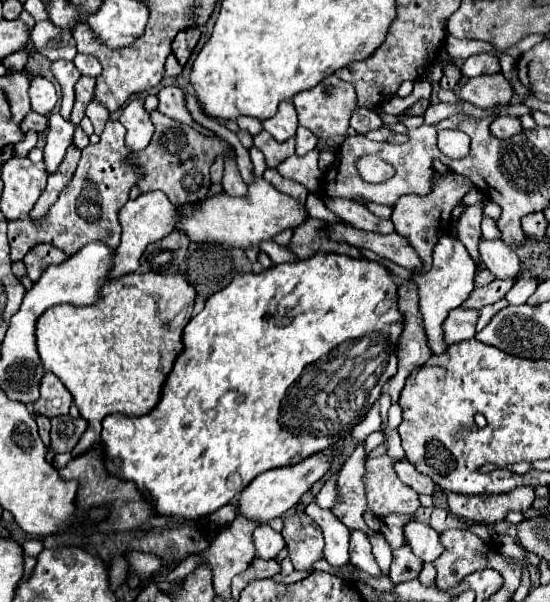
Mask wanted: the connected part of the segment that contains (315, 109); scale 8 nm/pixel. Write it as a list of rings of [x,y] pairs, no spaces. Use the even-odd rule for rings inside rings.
[[[328,76],[318,86],[314,86],[312,90],[304,90],[304,92],[296,94],[294,106],[298,112],[298,122],[302,126],[306,126],[308,130],[312,130],[314,134],[318,134],[320,140],[324,142],[326,138],[334,136],[334,134],[346,134],[348,132],[350,112],[356,106],[356,92],[354,92],[352,84],[342,82],[336,76]]]

